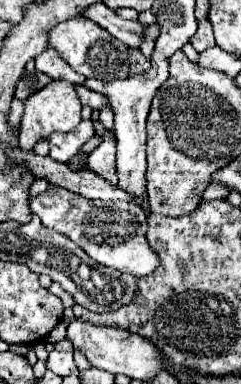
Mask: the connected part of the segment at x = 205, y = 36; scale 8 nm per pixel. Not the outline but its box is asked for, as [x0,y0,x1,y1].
[190,19,216,51]

